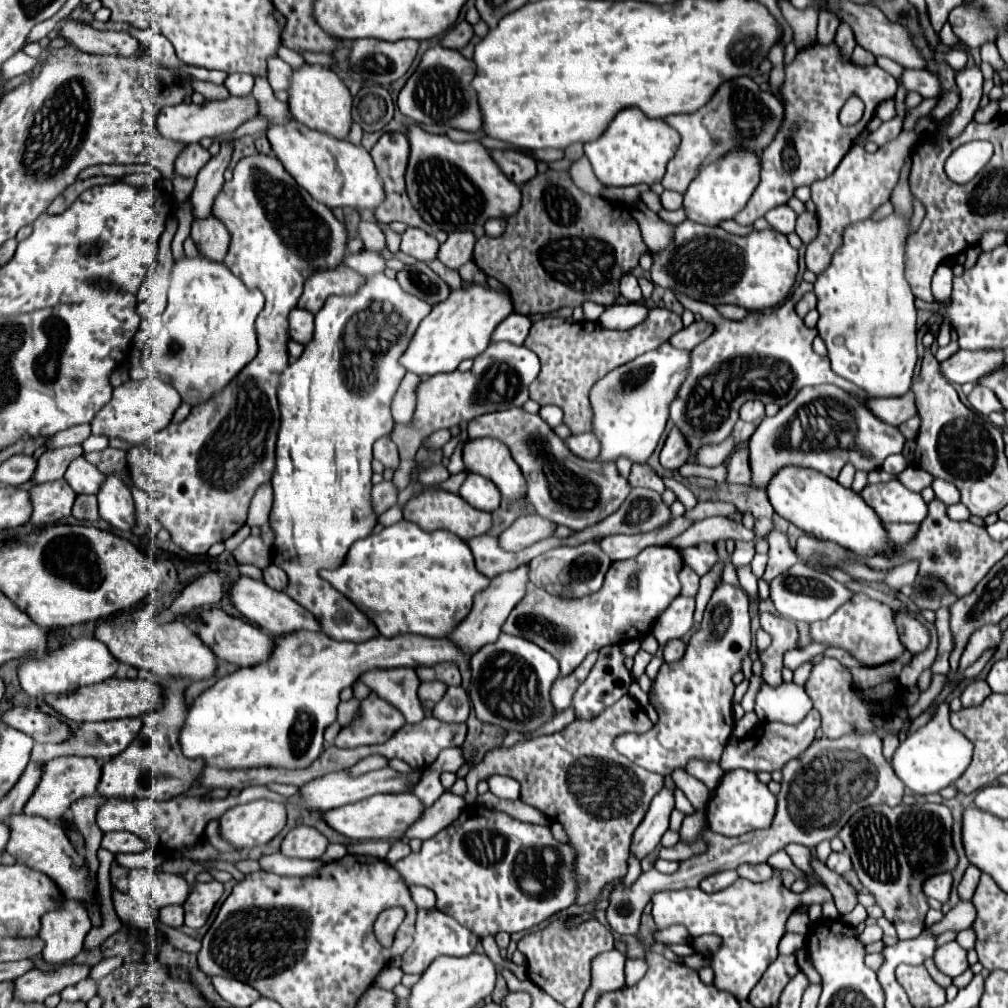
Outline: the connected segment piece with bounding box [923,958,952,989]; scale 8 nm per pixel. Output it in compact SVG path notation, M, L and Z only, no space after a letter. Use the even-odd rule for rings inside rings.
M927 958L927 960L923 962L923 966L927 968L927 971L929 972L932 979L943 988L946 989L952 984L952 979L950 977L944 975L943 973L939 972L939 970L937 970L937 967L935 966L932 958Z

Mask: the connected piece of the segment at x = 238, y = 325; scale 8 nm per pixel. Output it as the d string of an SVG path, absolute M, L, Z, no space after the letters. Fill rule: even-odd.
M203 256L183 258L173 266L163 328L153 342L147 342L143 364L167 376L183 402L189 406L203 404L257 356L255 318L263 304L263 294L247 290L225 264L209 262Z

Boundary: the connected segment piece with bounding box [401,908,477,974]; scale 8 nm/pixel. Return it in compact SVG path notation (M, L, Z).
M437 908L433 910L419 910L417 914L417 926L415 926L415 938L411 948L403 954L401 970L405 974L423 974L427 966L441 954L447 956L467 956L473 952L477 944L477 936L471 930L465 930L457 920L449 918L447 914L441 914Z

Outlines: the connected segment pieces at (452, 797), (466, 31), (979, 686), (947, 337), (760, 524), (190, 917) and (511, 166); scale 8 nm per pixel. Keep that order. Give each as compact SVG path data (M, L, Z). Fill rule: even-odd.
M443 792L441 798L425 810L421 820L415 822L405 832L405 836L407 838L421 838L421 840L431 838L439 830L449 826L463 812L463 808L465 808L465 798L463 796L457 796L453 792Z
M461 22L461 24L457 24L455 28L451 28L451 30L443 36L441 44L445 44L447 48L461 50L461 48L465 48L465 46L469 44L471 38L473 38L473 26L471 26L469 22Z
M971 680L971 682L967 684L967 688L963 690L963 694L961 694L961 702L963 702L965 708L977 706L977 704L981 704L989 694L991 694L991 688L989 688L987 680Z
M944 317L940 325L939 334L937 334L936 341L940 347L946 346L951 341L951 321Z
M757 518L755 520L755 540L763 540L771 534L771 530L775 528L775 524L769 520L769 518Z
M215 880L205 882L205 884L197 882L193 886L187 902L183 904L183 908L185 908L185 924L189 928L201 928L207 922L213 906L217 904L217 900L221 896L223 896L223 884L219 884Z
M489 150L491 158L495 160L495 164L501 168L501 172L505 176L509 176L511 182L515 182L517 186L521 186L523 182L527 182L529 178L533 178L537 174L537 164L531 156L519 154L519 152L503 152L503 150Z

